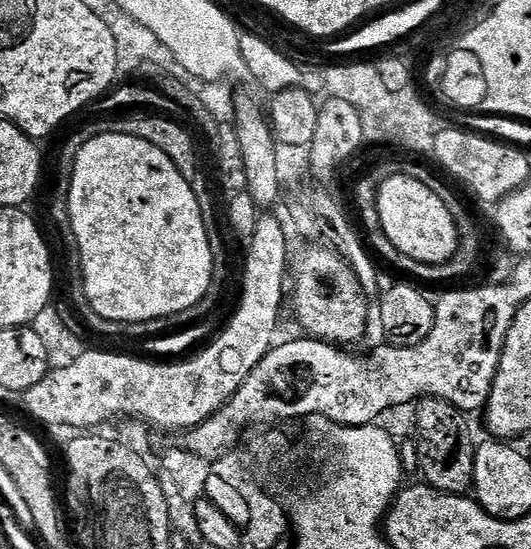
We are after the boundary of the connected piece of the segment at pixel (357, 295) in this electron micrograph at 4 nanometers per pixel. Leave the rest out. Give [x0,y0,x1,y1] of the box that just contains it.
[296,251,369,345]

